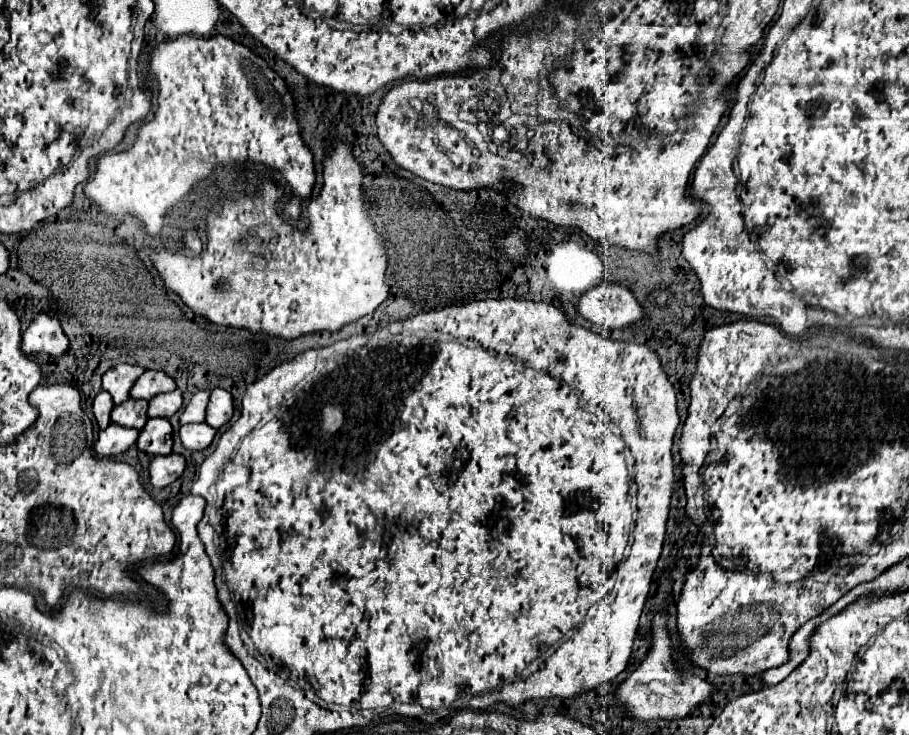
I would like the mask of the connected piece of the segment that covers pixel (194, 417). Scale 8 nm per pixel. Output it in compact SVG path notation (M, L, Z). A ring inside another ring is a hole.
M201 390L197 392L191 402L185 406L183 414L181 414L181 424L189 424L189 422L205 422L205 410L207 410L207 400L209 400L209 390Z

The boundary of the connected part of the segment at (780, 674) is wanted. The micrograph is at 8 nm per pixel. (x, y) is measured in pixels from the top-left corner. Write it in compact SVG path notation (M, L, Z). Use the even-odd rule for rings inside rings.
M787 664L763 672L763 682L765 682L765 686L775 686L775 684L779 684L785 676L789 676L789 674L787 674Z

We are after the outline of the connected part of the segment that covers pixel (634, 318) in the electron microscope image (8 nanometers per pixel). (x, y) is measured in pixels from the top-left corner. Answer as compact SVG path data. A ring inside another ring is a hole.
M601 284L589 290L579 300L579 312L583 318L609 330L627 328L647 316L635 294L621 284Z

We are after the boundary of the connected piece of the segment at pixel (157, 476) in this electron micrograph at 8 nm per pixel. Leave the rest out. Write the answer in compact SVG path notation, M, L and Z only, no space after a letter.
M167 454L167 456L155 456L149 466L151 484L157 488L163 488L171 482L175 482L185 470L185 458L181 454Z

